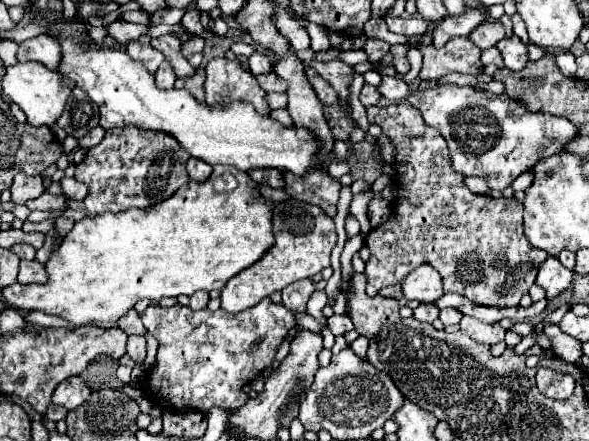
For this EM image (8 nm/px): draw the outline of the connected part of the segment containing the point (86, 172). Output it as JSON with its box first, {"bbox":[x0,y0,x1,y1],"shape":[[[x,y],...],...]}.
{"bbox":[75,127,189,215],"shape":[[[137,127],[113,129],[75,165],[75,179],[87,183],[91,189],[83,199],[89,215],[101,215],[105,211],[119,213],[133,207],[149,207],[171,197],[189,181],[185,171],[187,159],[189,153],[167,133],[139,131]]]}

